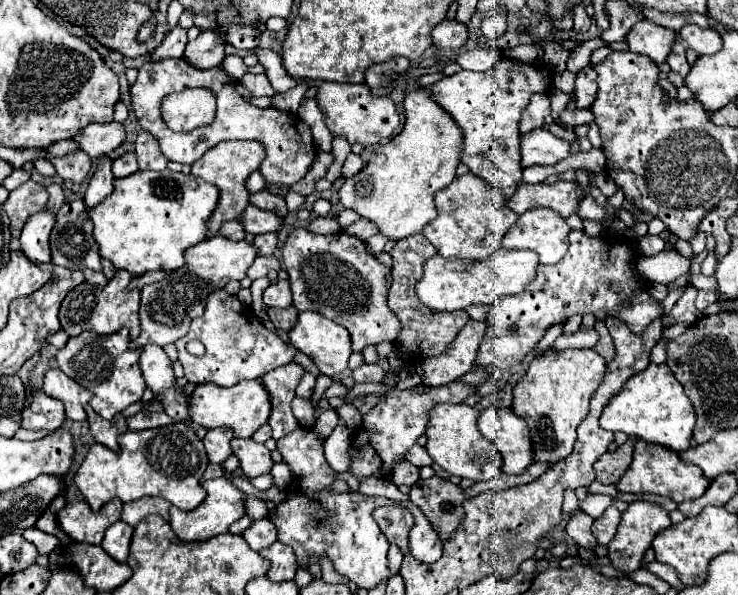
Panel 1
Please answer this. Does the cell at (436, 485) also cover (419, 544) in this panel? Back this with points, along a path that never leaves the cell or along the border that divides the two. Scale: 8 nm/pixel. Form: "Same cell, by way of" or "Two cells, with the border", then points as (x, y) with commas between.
Two cells, with the border (416, 506), (426, 515), (434, 530), (440, 535), (443, 543)

